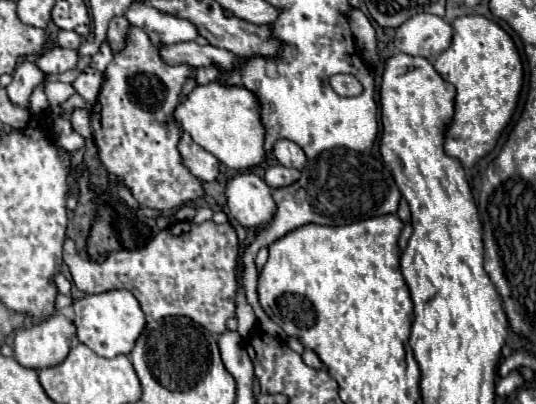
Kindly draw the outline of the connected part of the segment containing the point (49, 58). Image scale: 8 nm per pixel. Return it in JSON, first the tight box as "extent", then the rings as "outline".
{"extent":[36,46,78,74],"outline":[[[54,46],[52,50],[46,50],[38,60],[36,66],[44,72],[44,74],[62,74],[66,70],[72,70],[78,62],[78,54],[74,50],[66,50],[60,46]]]}

